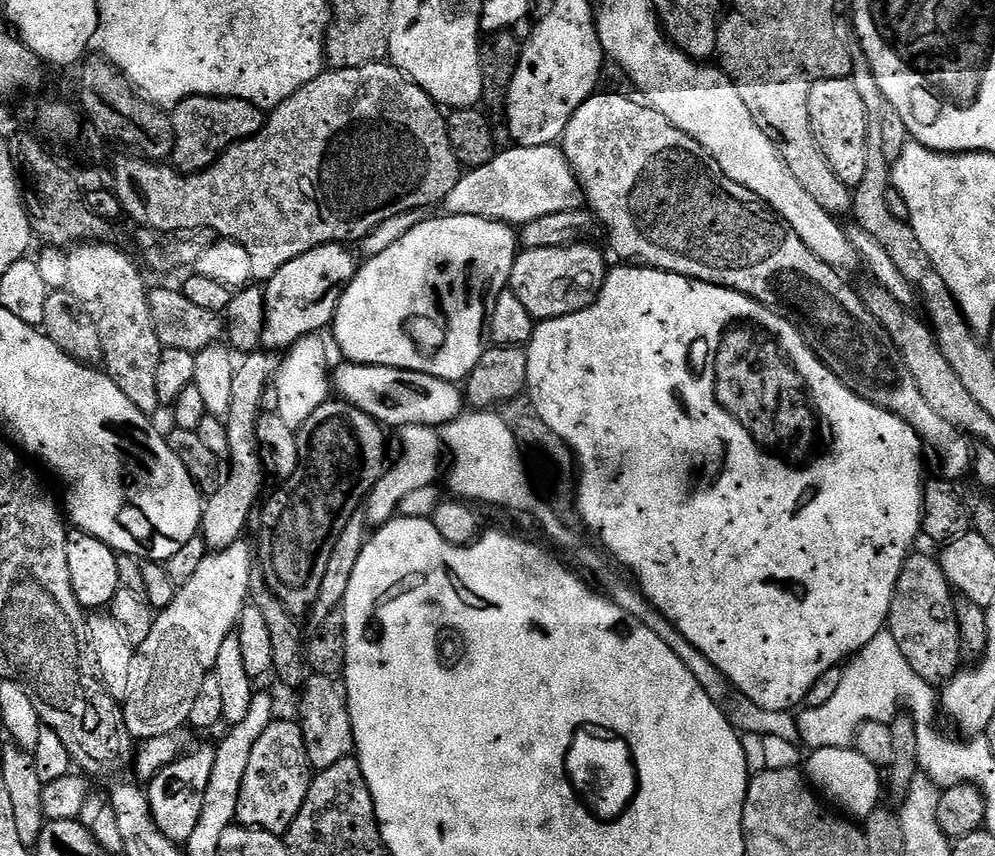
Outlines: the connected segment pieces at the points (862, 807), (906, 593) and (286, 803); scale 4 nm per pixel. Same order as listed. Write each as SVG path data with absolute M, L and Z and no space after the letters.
M855 747L818 748L809 751L806 756L806 779L833 809L839 810L845 817L863 818L881 807L881 769L874 762L862 758L862 754L858 754Z
M913 551L902 566L888 611L887 631L892 633L902 658L910 662L910 670L926 683L943 685L961 671L960 639L956 617L957 597L935 555Z
M273 719L272 724L262 730L262 738L254 742L246 778L242 778L242 790L238 794L235 823L245 828L259 828L262 832L287 832L294 818L298 818L302 802L306 802L313 775L299 723L295 719Z

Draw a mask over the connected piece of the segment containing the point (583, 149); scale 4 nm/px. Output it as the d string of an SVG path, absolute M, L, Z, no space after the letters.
M597 91L595 95L590 96L588 100L578 106L562 137L564 157L570 162L570 166L574 170L576 183L580 185L583 199L585 201L588 199L589 205L587 204L587 207L596 217L599 227L603 231L604 228L608 231L608 244L624 259L621 261L631 262L633 265L645 268L657 268L663 272L673 272L691 280L701 280L707 284L717 284L723 288L732 288L735 292L742 292L745 296L754 298L759 304L765 304L771 312L777 312L782 318L786 318L804 335L804 341L814 349L816 357L854 394L858 394L863 400L868 400L871 404L878 405L879 408L885 408L887 412L892 412L895 416L900 416L905 420L919 434L921 445L927 451L929 448L936 455L936 460L940 463L941 470L944 471L941 473L947 479L960 482L960 479L967 472L969 475L974 464L974 451L972 452L971 448L973 445L970 443L969 437L958 431L954 426L950 426L950 422L946 422L946 418L940 417L926 402L926 398L922 398L922 390L918 390L918 382L914 382L914 378L910 374L900 351L894 346L890 334L886 334L884 327L874 318L874 314L870 314L870 310L866 310L863 295L859 291L855 292L844 281L847 279L837 269L831 268L826 262L822 262L822 258L818 258L810 250L810 246L806 246L806 242L802 242L802 238L798 238L798 234L794 234L792 227L784 223L777 212L773 212L755 194L746 190L746 186L738 186L738 182L726 178L726 174L722 174L722 166L718 166L718 162L714 162L712 155L698 142L694 142L694 138L690 138L682 130L678 130L678 126L671 124L658 110L648 107L639 99L636 100L631 100L628 96L619 96L616 92Z

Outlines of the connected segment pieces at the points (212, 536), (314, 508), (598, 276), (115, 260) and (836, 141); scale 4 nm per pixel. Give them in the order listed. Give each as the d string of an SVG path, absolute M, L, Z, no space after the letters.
M261 350L247 353L241 360L244 361L236 364L230 410L226 417L226 438L230 440L230 450L226 457L226 475L220 489L207 497L200 519L200 532L212 550L229 548L241 539L240 534L247 526L248 519L252 516L252 507L260 496L260 487L263 486L264 480L266 481L266 469L260 459L260 447L256 441L256 427L262 414L262 392L268 384L275 381L281 357L277 353Z
M329 398L322 406L318 406L318 410L314 410L314 414L310 414L310 418L306 418L304 425L298 429L296 433L298 466L290 479L283 481L277 487L280 489L269 498L268 505L265 506L264 513L260 516L260 556L258 552L258 564L263 571L269 590L280 599L282 606L286 606L286 610L291 616L304 618L307 612L313 611L318 598L318 586L322 586L322 577L326 575L326 565L330 562L330 554L334 551L334 542L338 542L338 534L342 534L342 529L346 526L346 522L350 522L352 515L361 511L368 495L372 493L372 488L384 477L386 461L389 459L388 444L384 441L384 435L386 435L385 429L377 420L370 418L362 410L355 408L353 404L344 403L339 398Z
M591 243L571 244L569 248L551 248L550 250L524 250L519 253L512 267L510 290L518 294L518 302L526 306L526 310L537 320L557 320L575 312L589 308L596 300L597 294L602 290L606 267L604 256L598 249L592 248Z
M89 242L75 245L68 252L66 290L78 298L86 314L90 314L90 322L98 326L103 369L134 406L152 416L160 408L155 389L155 371L163 348L150 318L150 288L144 285L141 265L136 265L126 253L110 245L106 242Z
M851 78L839 80L819 80L812 84L810 90L810 126L818 142L818 150L826 154L826 162L834 169L834 174L846 182L846 186L856 189L866 171L866 102L858 94Z

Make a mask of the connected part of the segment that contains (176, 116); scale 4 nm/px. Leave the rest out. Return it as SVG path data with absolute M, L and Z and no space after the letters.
M229 96L186 98L171 109L170 115L174 126L174 150L170 164L177 172L185 174L205 172L228 148L257 136L266 119L265 109Z

